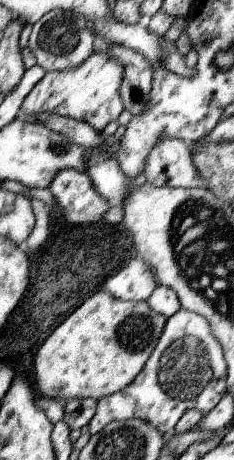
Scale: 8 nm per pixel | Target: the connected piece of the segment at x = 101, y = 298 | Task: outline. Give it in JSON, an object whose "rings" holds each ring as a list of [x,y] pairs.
{"rings":[[[101,289],[64,319],[37,351],[36,387],[44,397],[61,401],[75,398],[101,400],[113,396],[115,392],[129,387],[141,373],[158,344],[164,325],[163,314],[152,310],[147,302],[121,301],[105,289]]]}

